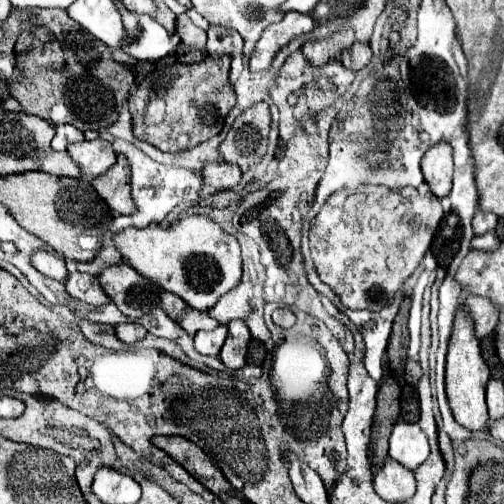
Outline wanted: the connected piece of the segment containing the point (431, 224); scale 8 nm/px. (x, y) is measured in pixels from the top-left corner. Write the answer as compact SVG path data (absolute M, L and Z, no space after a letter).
M360 185L356 189L336 191L326 199L320 213L310 221L312 263L320 281L340 297L344 307L380 311L382 307L390 305L390 299L394 299L396 291L404 287L404 281L420 265L442 217L444 211L440 201L434 199L426 187L390 189L382 185Z

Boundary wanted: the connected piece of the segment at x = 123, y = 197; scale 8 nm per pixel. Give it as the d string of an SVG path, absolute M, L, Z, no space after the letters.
M118 155L114 167L110 167L102 177L92 181L98 195L108 203L108 207L116 213L130 215L136 211L130 187L130 165L124 155Z

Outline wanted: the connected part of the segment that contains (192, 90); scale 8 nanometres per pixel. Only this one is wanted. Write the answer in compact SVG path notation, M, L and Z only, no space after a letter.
M208 55L200 63L172 63L154 69L130 95L128 107L132 113L134 135L160 151L176 153L178 143L184 147L196 147L202 141L212 139L222 131L228 111L236 105L236 93L228 79L230 57Z

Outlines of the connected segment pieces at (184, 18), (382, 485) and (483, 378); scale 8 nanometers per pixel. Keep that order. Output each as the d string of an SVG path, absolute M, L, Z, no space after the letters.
M186 13L176 19L176 31L178 31L178 35L186 47L192 47L192 49L204 49L206 47L206 31L196 27Z
M386 459L384 467L374 475L374 491L390 503L404 503L416 493L416 479L412 471L406 471L394 459Z
M462 305L458 307L458 315L454 319L454 331L450 335L450 347L446 353L446 395L454 419L470 431L478 431L488 425L488 411L484 401L488 379L490 379L490 369L482 359L480 343L478 337L474 335L474 321L470 319L470 315L466 315L466 307Z

